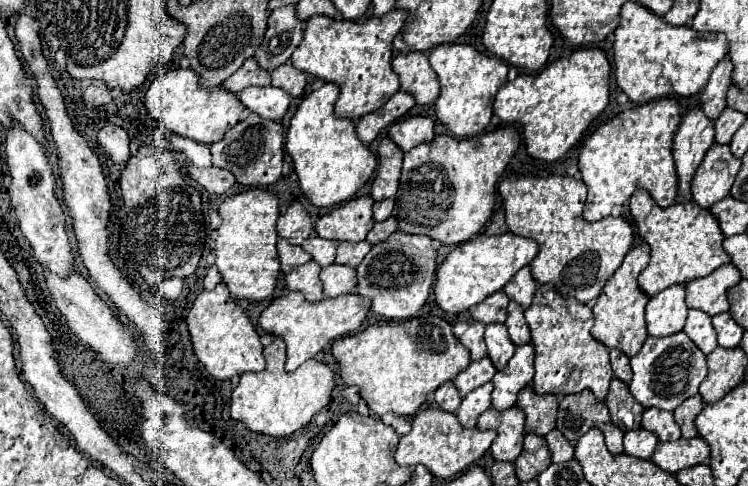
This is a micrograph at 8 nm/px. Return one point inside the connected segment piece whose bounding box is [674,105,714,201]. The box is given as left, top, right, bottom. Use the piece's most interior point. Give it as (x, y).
(696, 133)

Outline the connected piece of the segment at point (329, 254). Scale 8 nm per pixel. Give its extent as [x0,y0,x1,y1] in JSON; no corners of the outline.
[302,235,338,267]

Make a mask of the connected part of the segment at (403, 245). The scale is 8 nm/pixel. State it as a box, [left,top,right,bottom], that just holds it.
[358,231,436,319]

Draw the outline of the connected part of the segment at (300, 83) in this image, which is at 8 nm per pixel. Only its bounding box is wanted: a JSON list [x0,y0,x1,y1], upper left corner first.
[272,63,308,97]

